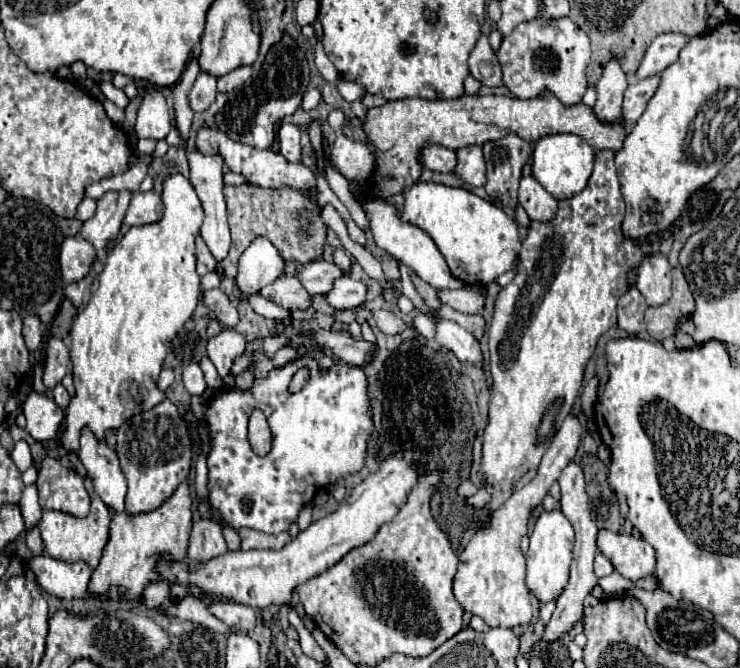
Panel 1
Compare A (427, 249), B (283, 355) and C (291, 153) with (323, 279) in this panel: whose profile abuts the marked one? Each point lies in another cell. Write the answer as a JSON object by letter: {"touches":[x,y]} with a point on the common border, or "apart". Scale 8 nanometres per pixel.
{"A":"apart","B":"apart","C":"apart"}

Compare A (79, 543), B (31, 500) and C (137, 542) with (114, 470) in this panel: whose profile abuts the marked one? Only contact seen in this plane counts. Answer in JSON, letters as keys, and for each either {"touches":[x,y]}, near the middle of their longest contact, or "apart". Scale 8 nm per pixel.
{"A":{"touches":[101,500]},"B":"apart","C":{"touches":[116,509]}}

